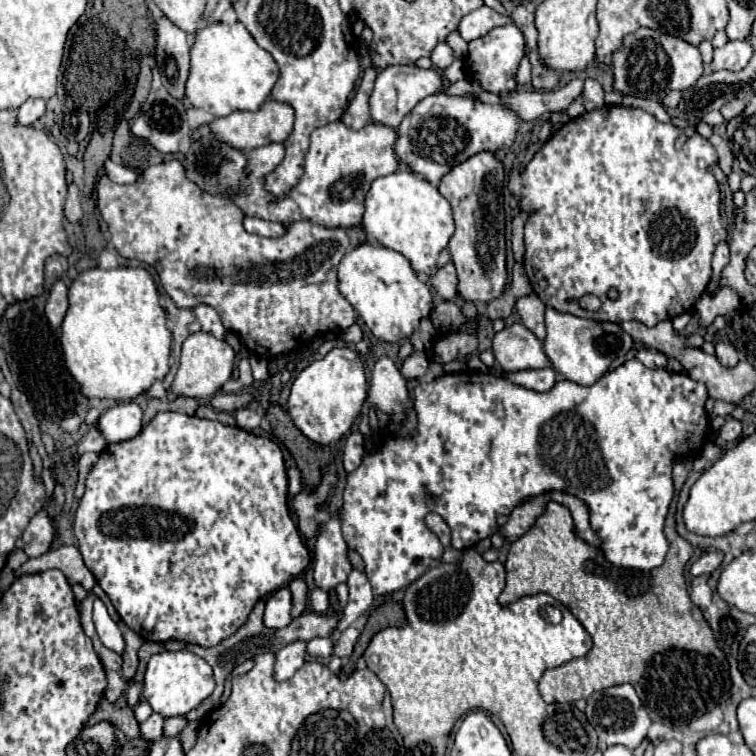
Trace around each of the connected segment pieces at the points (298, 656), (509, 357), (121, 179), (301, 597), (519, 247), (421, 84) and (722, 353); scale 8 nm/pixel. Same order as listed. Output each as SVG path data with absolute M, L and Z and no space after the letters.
M293 641L293 643L285 645L277 653L275 679L279 679L279 681L289 679L305 663L305 657L307 657L307 643L305 641Z
M521 323L505 327L493 337L495 361L505 371L525 371L525 369L545 369L551 367L549 357L543 351L541 341Z
M111 159L105 161L105 173L107 173L107 177L109 177L111 181L115 181L115 183L131 183L131 181L135 181L135 177L137 177L135 171L131 171L131 169L123 167L123 165L117 165L117 163L113 163Z
M297 577L297 579L293 579L293 581L289 583L289 589L291 589L291 593L293 593L293 611L291 611L291 615L293 615L293 617L299 617L299 615L307 609L307 603L309 603L307 583L305 583L301 577Z
M519 213L512 221L511 247L515 261L523 261L523 225L525 225L527 213Z
M391 65L377 75L375 89L373 89L373 95L369 99L371 117L377 123L383 123L383 125L389 125L389 127L397 129L399 123L403 121L403 117L409 115L411 109L419 101L423 101L429 95L441 93L443 85L445 85L443 77L433 69L421 69L417 65Z
M719 341L715 345L715 357L719 359L719 363L723 367L735 367L739 363L739 355L737 355L735 347L729 343L723 343L723 341Z

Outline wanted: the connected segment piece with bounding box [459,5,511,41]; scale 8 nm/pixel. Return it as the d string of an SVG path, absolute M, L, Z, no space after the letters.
M483 5L471 11L467 17L463 17L463 21L459 23L459 33L465 41L473 41L487 35L491 29L507 25L507 23L511 23L509 15L501 15L495 9Z

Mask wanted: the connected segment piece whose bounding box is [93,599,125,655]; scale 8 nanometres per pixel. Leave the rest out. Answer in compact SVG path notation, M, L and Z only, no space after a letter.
M95 599L95 605L93 605L93 621L95 621L97 635L99 635L101 643L103 643L107 649L123 655L123 651L125 651L125 641L123 641L123 637L121 637L121 631L119 631L119 627L117 627L117 623L109 617L109 613L107 613L107 609L105 609L105 605L103 605L101 599Z

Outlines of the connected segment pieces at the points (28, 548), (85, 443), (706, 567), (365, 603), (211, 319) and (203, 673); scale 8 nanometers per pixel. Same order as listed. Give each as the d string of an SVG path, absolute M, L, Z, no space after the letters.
M41 509L31 523L27 525L25 533L23 533L23 551L29 557L39 557L43 553L49 551L53 541L53 525L51 525L51 517L47 513L47 509Z
M91 427L91 429L87 429L87 433L85 433L85 437L83 437L83 441L81 441L81 445L79 445L75 455L79 457L79 455L83 455L87 451L101 453L105 447L107 447L107 439L103 437L103 433L97 427Z
M713 551L713 553L705 553L701 555L693 567L691 567L691 575L711 575L719 565L723 563L723 551Z
M353 569L349 573L347 587L349 587L349 599L347 599L347 607L345 607L345 617L335 627L335 633L343 633L361 613L365 613L373 605L373 589L371 589L365 573Z
M197 305L197 307L193 309L193 313L195 313L195 317L199 319L199 323L203 325L203 331L213 333L215 337L223 339L223 335L225 335L227 329L223 327L221 315L219 315L213 307L209 307L209 305Z
M165 651L149 659L145 671L143 697L149 701L151 709L163 717L179 717L195 709L203 699L207 699L215 689L215 677L211 665L189 651Z

